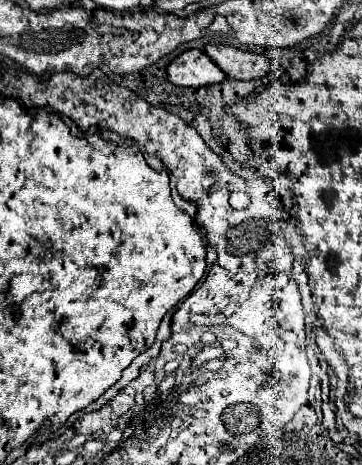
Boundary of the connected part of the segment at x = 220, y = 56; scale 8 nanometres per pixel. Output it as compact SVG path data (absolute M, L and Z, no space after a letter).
M205 44L203 52L229 76L235 80L253 80L269 74L271 62L263 54L241 50L225 44Z

